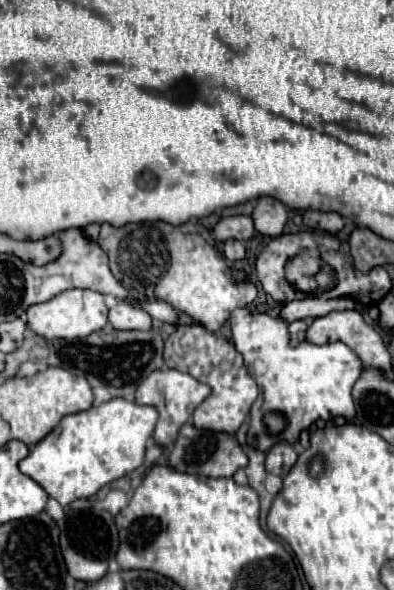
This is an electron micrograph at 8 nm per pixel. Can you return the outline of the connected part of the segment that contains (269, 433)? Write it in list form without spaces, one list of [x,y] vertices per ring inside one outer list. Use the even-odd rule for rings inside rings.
[[[236,309],[230,317],[232,325],[232,341],[236,349],[242,353],[244,363],[254,377],[254,381],[260,387],[260,397],[250,409],[250,431],[248,431],[248,445],[260,451],[268,451],[272,445],[280,441],[296,443],[300,433],[308,429],[316,419],[334,419],[338,415],[346,417],[348,421],[356,415],[354,399],[352,399],[352,387],[354,381],[358,381],[364,365],[360,357],[348,347],[342,345],[342,341],[328,343],[328,345],[312,345],[308,341],[298,343],[296,347],[290,345],[288,337],[288,323],[282,319],[274,319],[266,313],[250,313],[248,309]]]

